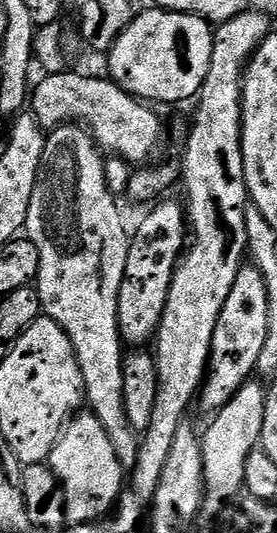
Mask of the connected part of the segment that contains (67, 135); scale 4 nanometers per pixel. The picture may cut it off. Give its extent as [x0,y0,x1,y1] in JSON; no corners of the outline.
[26,123,141,469]

